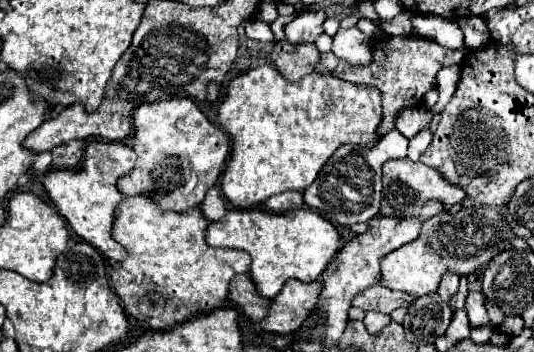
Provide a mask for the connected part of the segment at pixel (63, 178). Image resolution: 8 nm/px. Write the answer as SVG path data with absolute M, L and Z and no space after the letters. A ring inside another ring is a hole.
M92 141L84 149L84 159L78 169L56 169L46 173L44 189L58 209L58 213L66 219L72 231L86 241L88 245L96 247L106 259L120 261L124 259L124 249L120 243L112 239L112 219L114 211L122 199L120 191L116 189L116 181L132 171L136 161L136 153L132 147L122 143L108 143L108 141Z

